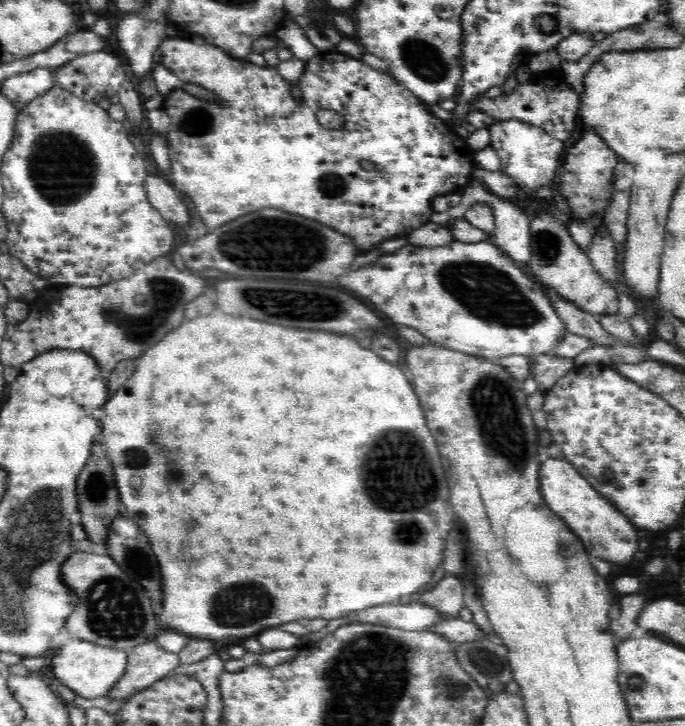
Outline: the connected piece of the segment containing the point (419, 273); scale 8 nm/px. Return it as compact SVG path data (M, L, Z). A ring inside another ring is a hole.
M453 241L438 248L407 244L390 254L383 254L373 264L340 275L340 284L360 298L366 298L374 308L380 308L392 322L415 328L430 342L447 350L478 358L496 359L502 356L548 354L567 330L551 300L534 286L523 266L504 255L489 241L464 243Z

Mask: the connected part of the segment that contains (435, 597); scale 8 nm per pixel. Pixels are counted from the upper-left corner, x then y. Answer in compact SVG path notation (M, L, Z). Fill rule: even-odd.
M446 574L432 590L425 590L415 598L421 606L435 610L442 620L458 618L464 608L464 584L453 574Z

